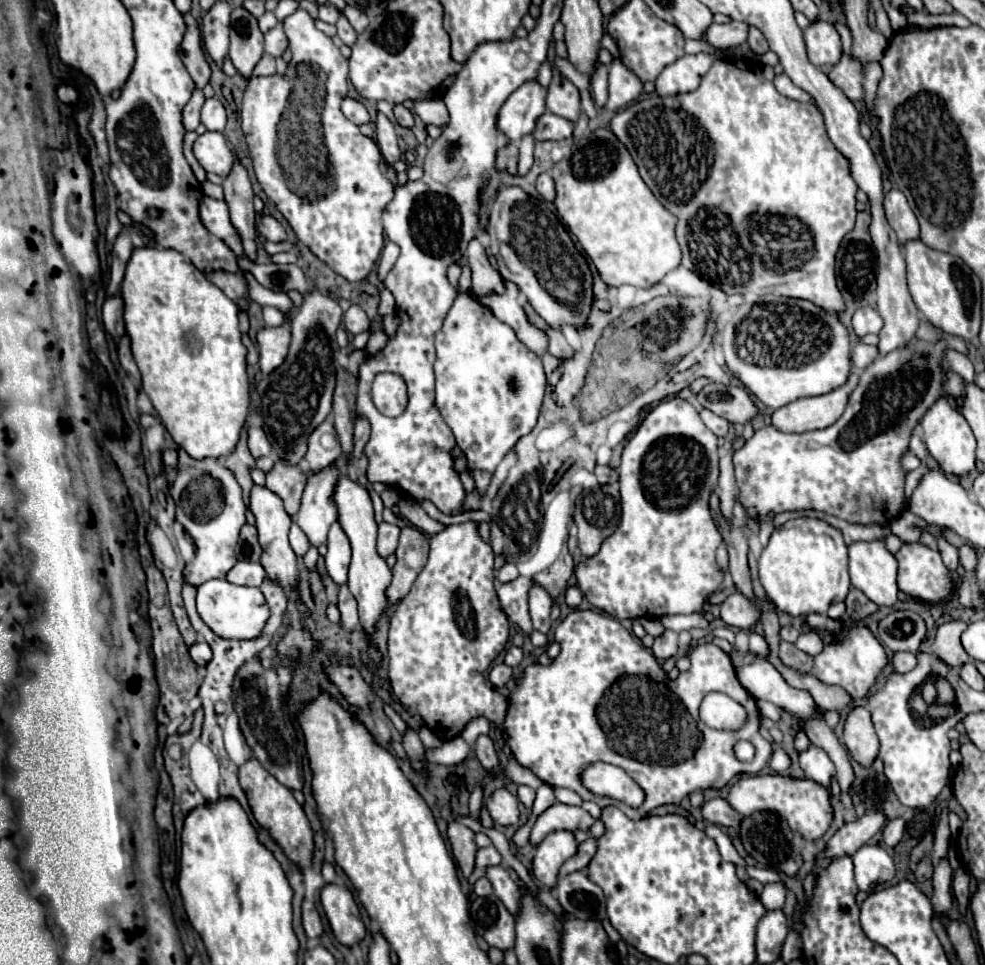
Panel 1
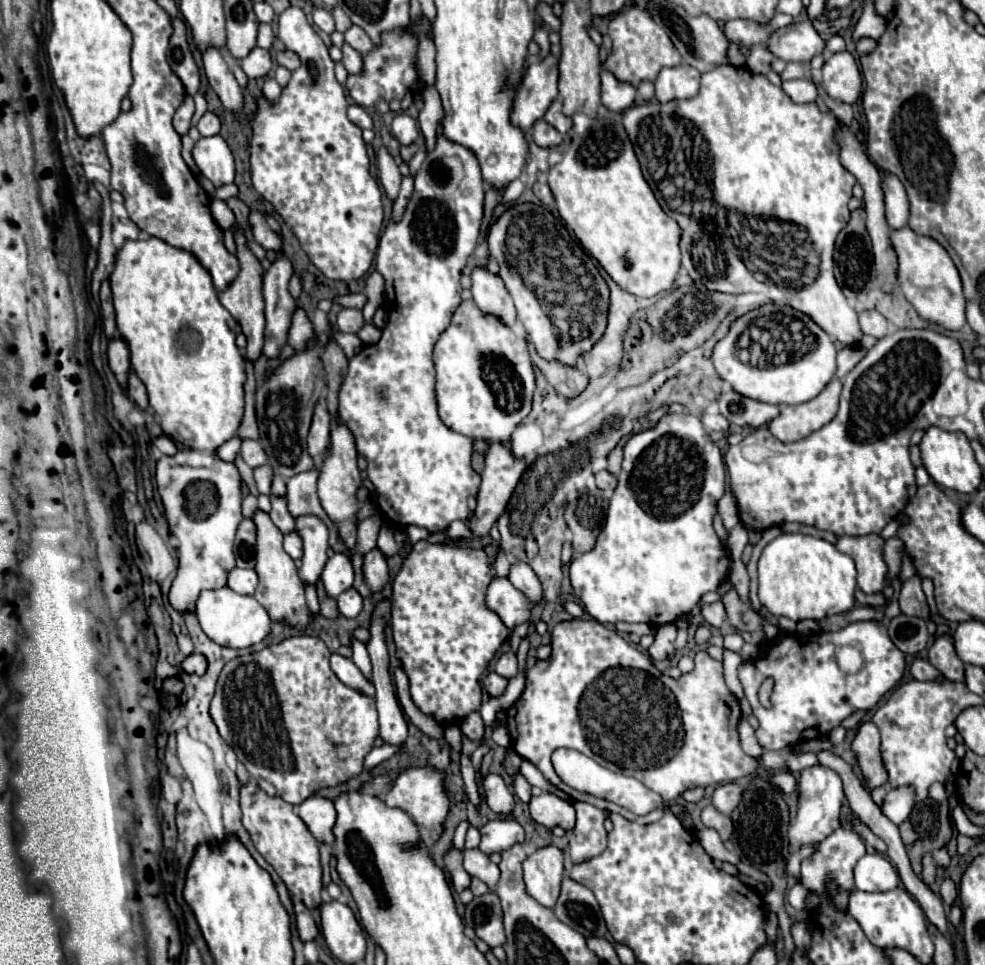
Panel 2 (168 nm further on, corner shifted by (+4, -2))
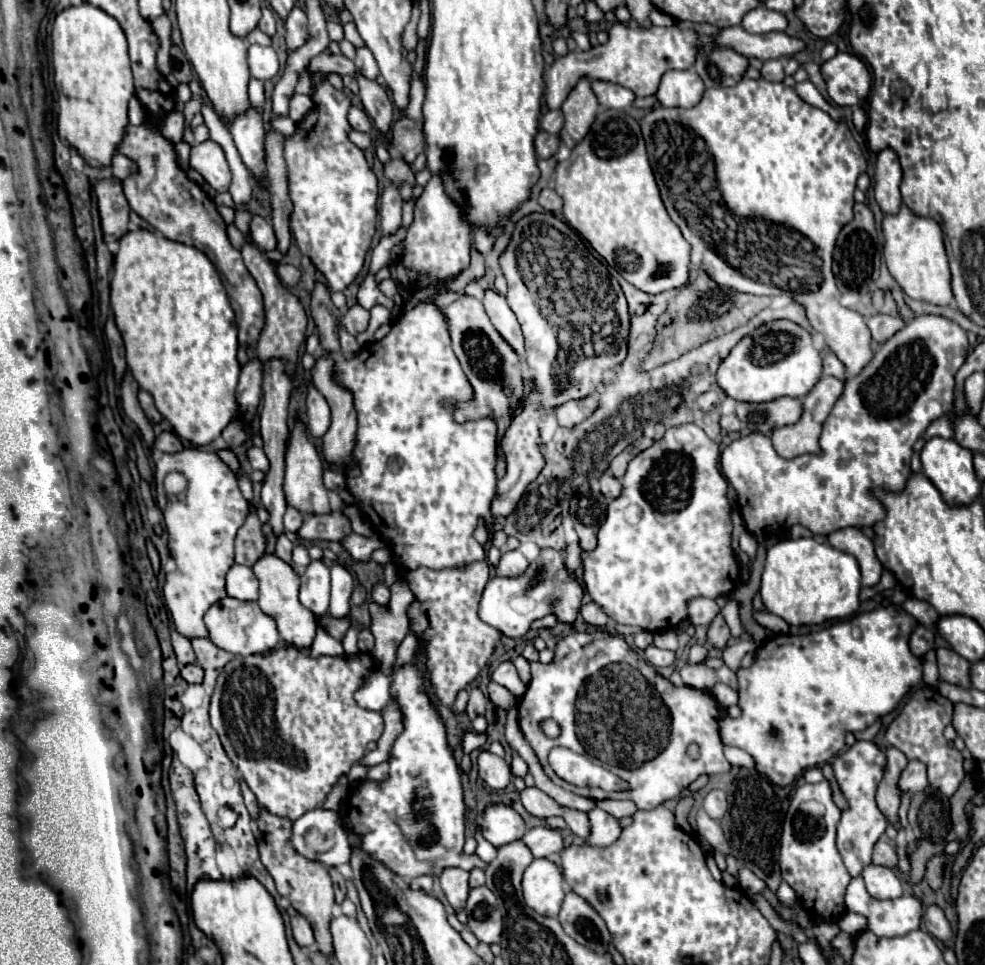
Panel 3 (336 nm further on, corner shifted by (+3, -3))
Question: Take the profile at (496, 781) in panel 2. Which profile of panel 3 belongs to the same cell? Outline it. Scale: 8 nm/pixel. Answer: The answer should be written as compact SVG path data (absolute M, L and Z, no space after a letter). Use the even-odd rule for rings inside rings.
M482 750L480 756L478 756L478 770L480 770L480 778L492 788L492 790L504 790L508 784L510 784L510 778L512 778L512 772L510 772L510 764L488 752L488 750Z

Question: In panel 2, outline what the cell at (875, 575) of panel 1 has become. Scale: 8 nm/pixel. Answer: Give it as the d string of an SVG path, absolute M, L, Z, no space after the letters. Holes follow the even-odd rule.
M881 535L839 537L837 549L849 555L857 565L857 587L871 595L887 585L887 563L883 559L885 539Z

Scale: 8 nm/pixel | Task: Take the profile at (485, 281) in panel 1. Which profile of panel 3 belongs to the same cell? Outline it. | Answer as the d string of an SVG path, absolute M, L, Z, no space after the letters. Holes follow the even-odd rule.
M486 290L482 304L484 304L484 310L486 310L490 322L498 330L498 334L504 338L504 342L508 342L514 348L514 352L520 356L520 360L524 360L524 334L520 330L520 324L518 324L514 312L510 310L506 298L496 294L494 290Z

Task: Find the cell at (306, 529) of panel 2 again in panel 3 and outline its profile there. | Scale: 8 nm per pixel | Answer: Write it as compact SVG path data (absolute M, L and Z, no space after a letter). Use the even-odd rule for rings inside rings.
M314 560L300 578L300 602L316 618L328 614L330 600L330 570L322 560Z

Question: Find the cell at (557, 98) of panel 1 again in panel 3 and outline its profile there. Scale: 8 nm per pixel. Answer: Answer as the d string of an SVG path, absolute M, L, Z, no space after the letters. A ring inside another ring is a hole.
M548 110L546 114L542 114L540 118L540 128L546 130L548 134L558 134L564 126L564 118L560 110Z

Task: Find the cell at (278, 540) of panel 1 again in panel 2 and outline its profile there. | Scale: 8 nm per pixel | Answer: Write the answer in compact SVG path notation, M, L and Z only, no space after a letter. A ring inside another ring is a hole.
M261 509L255 511L253 523L257 525L257 565L255 565L255 571L259 575L259 585L257 585L257 591L253 593L253 597L267 609L267 613L273 621L279 621L279 623L289 621L297 629L305 629L307 621L309 621L309 609L305 603L303 581L299 579L299 573L297 573L293 559L285 553L285 549L281 545L283 533L277 529L277 525L273 525L271 517Z

